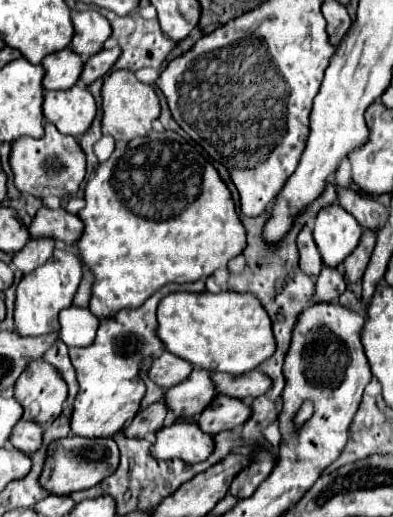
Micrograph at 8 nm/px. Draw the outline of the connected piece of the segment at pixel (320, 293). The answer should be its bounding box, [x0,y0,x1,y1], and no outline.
[314,266,346,302]

